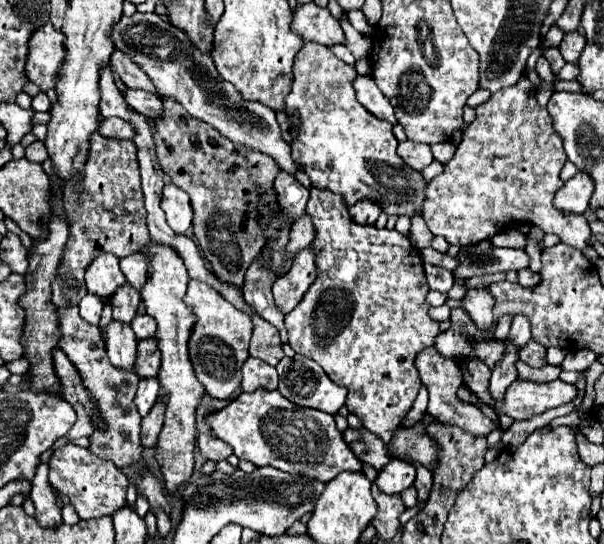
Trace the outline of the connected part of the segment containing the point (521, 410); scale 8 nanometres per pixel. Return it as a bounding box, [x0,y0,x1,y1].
[499,380,579,420]

